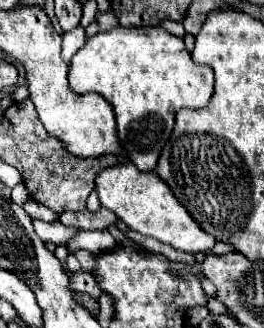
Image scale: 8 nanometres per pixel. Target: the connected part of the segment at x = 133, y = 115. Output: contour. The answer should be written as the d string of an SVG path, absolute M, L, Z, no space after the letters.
M116 26L86 38L86 44L72 56L68 80L76 92L96 92L112 104L118 138L140 170L156 168L160 144L170 138L176 110L206 106L214 90L210 66L194 64L184 40L162 26Z

